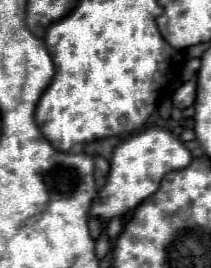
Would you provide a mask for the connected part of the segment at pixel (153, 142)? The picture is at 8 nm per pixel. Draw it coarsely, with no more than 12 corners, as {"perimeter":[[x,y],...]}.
{"perimeter":[[151,125],[113,151],[89,215],[131,213],[169,171],[191,163],[171,131]]}

